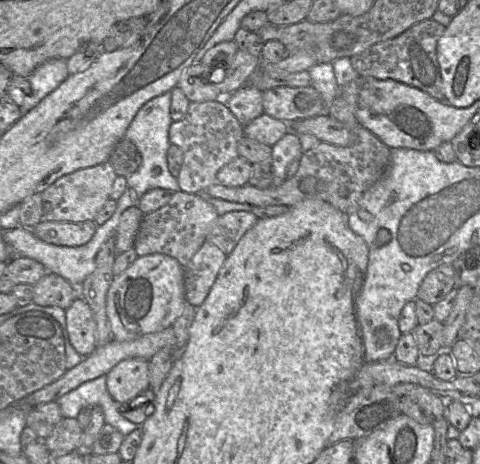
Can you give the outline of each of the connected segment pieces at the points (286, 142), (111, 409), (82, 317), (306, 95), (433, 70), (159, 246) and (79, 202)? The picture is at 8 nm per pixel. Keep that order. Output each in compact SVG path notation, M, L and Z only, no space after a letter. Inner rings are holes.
M295 132L286 133L272 146L272 185L279 185L287 178L288 165L296 158L300 159L302 154L301 142Z
M106 375L80 384L56 402L63 418L76 418L82 409L99 406L103 410L105 423L115 427L122 435L126 436L139 427L120 414L120 403L115 401L107 390Z
M77 297L65 310L66 329L69 341L82 357L96 348L96 323L89 305Z
M312 86L274 87L263 91L264 113L286 123L329 115L321 94Z
M430 19L412 25L398 36L376 43L350 58L351 66L360 76L392 79L429 94L438 101L445 101L444 85L437 59L437 44L445 27Z
M183 191L173 192L166 205L143 216L135 237L133 249L138 256L150 254L171 256L182 267L185 267L206 241L206 236L218 216L214 206L200 194Z
M110 162L79 169L62 176L41 193L42 220L48 222L83 222L94 220L109 199L117 176Z

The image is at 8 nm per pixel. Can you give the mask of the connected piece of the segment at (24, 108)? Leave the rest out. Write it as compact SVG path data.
M53 58L40 64L27 78L31 86L31 94L20 107L22 115L53 92L68 76L66 59Z

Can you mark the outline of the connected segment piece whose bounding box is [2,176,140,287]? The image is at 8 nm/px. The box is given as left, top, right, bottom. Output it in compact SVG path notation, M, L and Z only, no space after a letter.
M126 177L127 187L122 196L117 200L116 209L113 215L104 224L97 226L93 237L82 246L58 246L48 244L37 238L31 229L18 226L14 229L2 231L5 243L11 249L14 256L25 256L37 260L48 270L49 273L55 273L75 287L80 287L86 277L94 270L96 256L102 245L111 237L115 237L117 226L120 222L122 213L139 204L137 194L132 188L128 187L128 179Z

